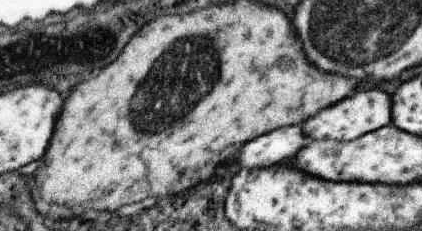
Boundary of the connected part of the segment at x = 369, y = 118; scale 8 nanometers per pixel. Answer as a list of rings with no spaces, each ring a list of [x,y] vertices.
[[[380,90],[358,91],[346,96],[330,107],[320,110],[314,117],[302,123],[303,134],[310,140],[330,138],[336,141],[350,141],[368,132],[376,131],[391,123],[391,96]]]

